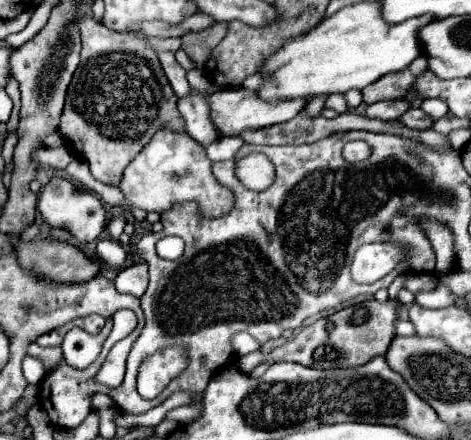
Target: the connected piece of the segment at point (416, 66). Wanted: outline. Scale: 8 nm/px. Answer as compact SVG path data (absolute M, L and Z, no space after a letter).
M419 56L411 66L407 66L403 72L393 72L383 78L379 78L375 84L369 84L363 88L363 102L375 104L381 100L399 100L405 98L405 94L411 90L415 80L427 70L427 56Z

